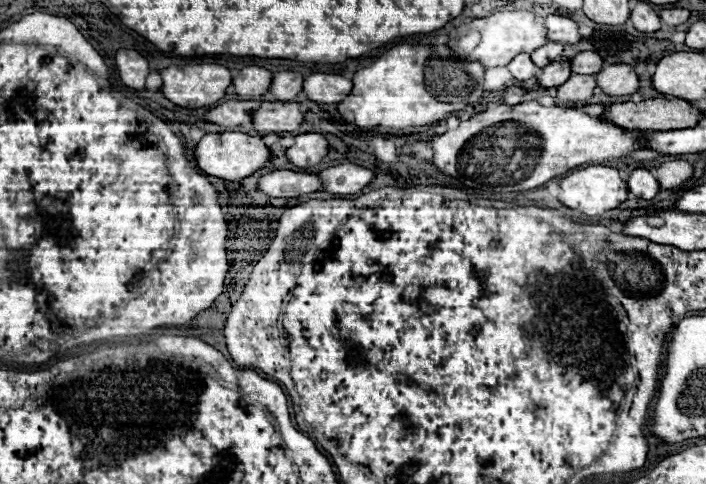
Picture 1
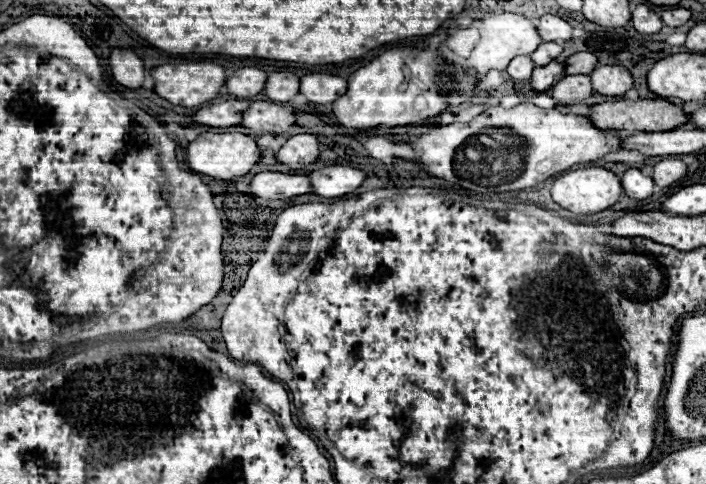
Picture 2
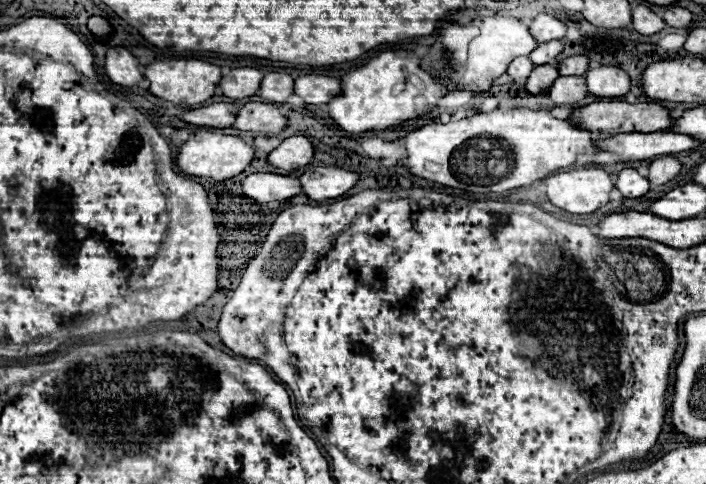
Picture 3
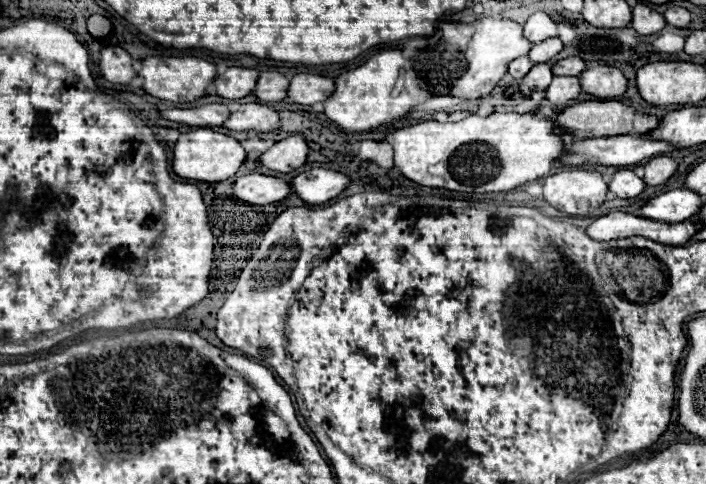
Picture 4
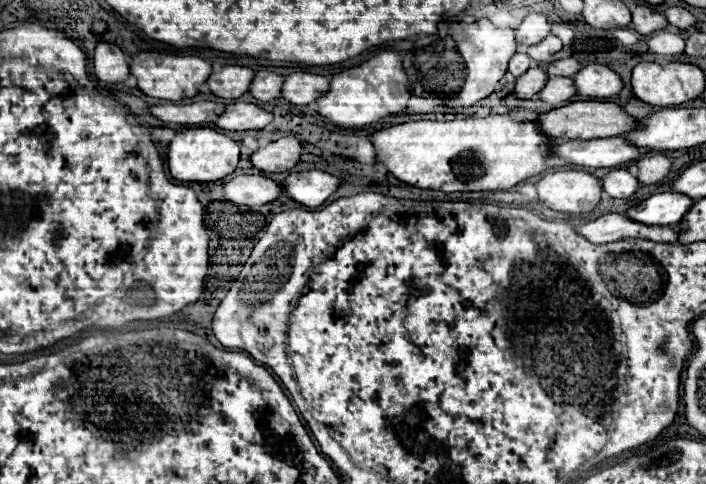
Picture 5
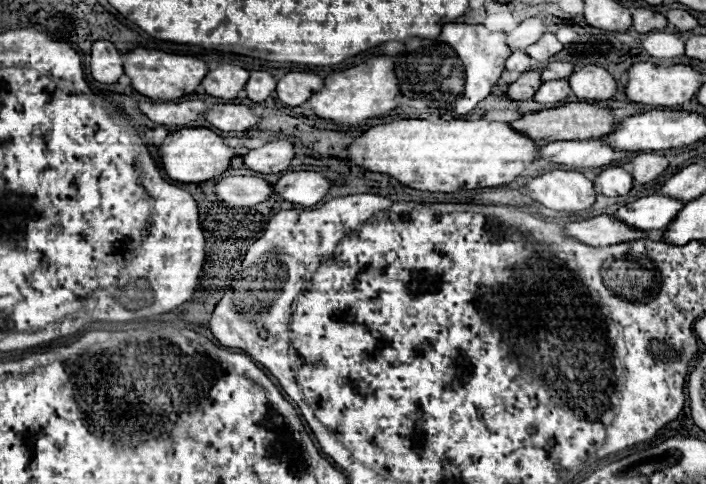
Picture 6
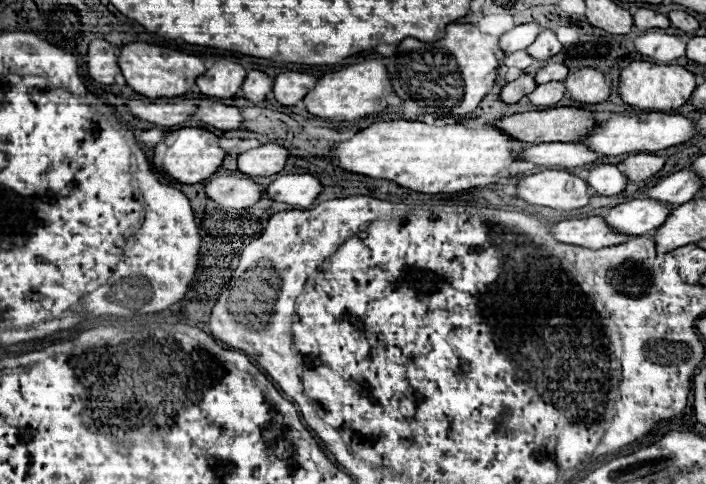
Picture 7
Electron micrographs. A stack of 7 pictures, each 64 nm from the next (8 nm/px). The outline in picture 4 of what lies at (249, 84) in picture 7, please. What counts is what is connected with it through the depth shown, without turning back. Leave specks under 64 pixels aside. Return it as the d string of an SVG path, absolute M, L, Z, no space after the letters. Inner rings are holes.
M262 72L254 94L262 102L280 102L288 96L288 86L290 86L290 80L286 76L278 72Z

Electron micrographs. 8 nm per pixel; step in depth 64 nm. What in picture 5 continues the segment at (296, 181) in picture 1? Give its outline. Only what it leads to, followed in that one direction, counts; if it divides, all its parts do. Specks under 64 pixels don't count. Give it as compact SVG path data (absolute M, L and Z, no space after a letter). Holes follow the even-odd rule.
M242 174L226 182L224 192L226 192L226 200L238 206L262 206L276 200L284 192L284 188L282 184L270 178L264 178L258 174L252 174L252 176Z

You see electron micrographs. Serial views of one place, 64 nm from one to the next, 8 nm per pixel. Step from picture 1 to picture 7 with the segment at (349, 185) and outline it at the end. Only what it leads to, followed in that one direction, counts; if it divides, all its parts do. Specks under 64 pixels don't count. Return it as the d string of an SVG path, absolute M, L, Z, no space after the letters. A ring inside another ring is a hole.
M286 174L266 188L266 196L276 202L308 208L322 192L322 184L312 174Z

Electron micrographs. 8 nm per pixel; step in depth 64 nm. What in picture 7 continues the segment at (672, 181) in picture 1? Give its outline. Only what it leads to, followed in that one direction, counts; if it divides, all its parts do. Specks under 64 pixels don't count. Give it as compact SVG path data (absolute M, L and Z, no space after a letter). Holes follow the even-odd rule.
M638 152L638 154L632 154L624 160L626 164L626 176L628 180L632 182L642 182L642 180L648 180L650 176L658 174L664 164L666 164L666 158L662 156L656 156L656 154L646 154L646 152Z

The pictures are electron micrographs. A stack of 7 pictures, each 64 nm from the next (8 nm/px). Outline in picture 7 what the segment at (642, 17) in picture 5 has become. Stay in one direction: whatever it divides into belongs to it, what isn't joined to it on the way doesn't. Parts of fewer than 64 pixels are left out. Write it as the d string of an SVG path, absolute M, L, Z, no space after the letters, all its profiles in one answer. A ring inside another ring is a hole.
M638 8L634 14L634 26L640 32L646 32L650 28L668 28L670 20L664 14L658 14L654 10L646 10L646 8Z

